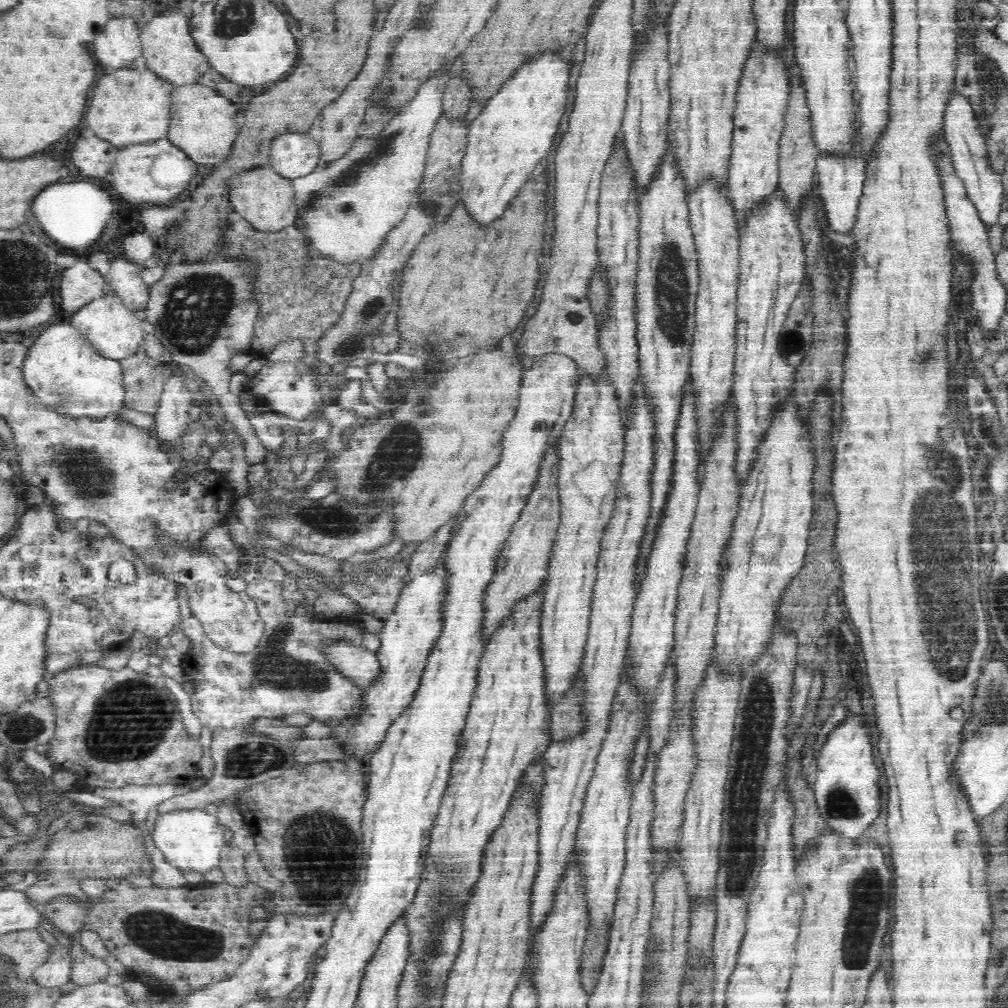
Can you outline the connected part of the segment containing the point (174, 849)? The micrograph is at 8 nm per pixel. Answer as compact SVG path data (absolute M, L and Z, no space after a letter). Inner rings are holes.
M175 809L159 814L155 820L152 840L164 858L181 869L182 873L191 870L203 875L219 866L220 852L228 845L224 840L224 831L217 815L205 809Z

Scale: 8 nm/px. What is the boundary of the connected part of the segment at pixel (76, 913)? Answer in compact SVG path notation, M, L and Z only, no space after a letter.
M62 895L44 904L40 912L57 930L76 937L85 921L85 910L72 897Z

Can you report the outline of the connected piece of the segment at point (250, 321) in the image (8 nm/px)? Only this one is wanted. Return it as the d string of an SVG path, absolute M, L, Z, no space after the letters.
M234 256L214 260L212 264L196 266L178 264L166 266L168 270L162 280L149 288L149 300L145 305L146 320L154 325L155 335L171 353L172 361L188 365L193 372L204 379L214 396L228 392L231 376L235 371L228 370L228 362L235 354L251 345L255 321L260 312L256 297L256 282L259 275L259 262L247 256Z

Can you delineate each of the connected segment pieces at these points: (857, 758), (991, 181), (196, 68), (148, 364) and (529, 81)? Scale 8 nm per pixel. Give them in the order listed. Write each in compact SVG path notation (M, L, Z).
M852 716L846 718L839 727L834 729L827 736L826 742L817 752L818 770L813 774L813 794L816 809L820 819L824 821L827 833L832 836L838 836L841 842L847 843L858 842L864 832L869 828L870 824L880 812L880 770L874 764L872 745L870 745L869 726L865 723L864 718Z
M954 79L948 84L949 96L944 104L944 112L942 112L943 134L945 141L950 145L952 160L957 175L964 181L968 196L975 204L982 224L988 234L995 232L991 230L992 226L1000 226L998 218L1002 212L1002 202L1004 202L1004 187L1000 176L994 175L994 171L990 171L988 163L986 163L986 149L982 143L982 133L978 130L978 121L974 119L972 106L966 96L962 96L960 89L954 86Z
M162 10L142 26L139 32L142 55L147 65L173 86L199 82L200 77L210 67L206 55L198 48L191 33L190 15L182 10Z
M140 345L133 356L120 361L125 388L125 402L133 409L155 413L164 388L164 380L172 374L166 363L146 355Z
M564 48L546 50L526 60L469 124L468 146L461 168L463 185L458 199L465 202L480 224L488 224L504 212L540 158L556 143L554 137L568 104L570 64Z

